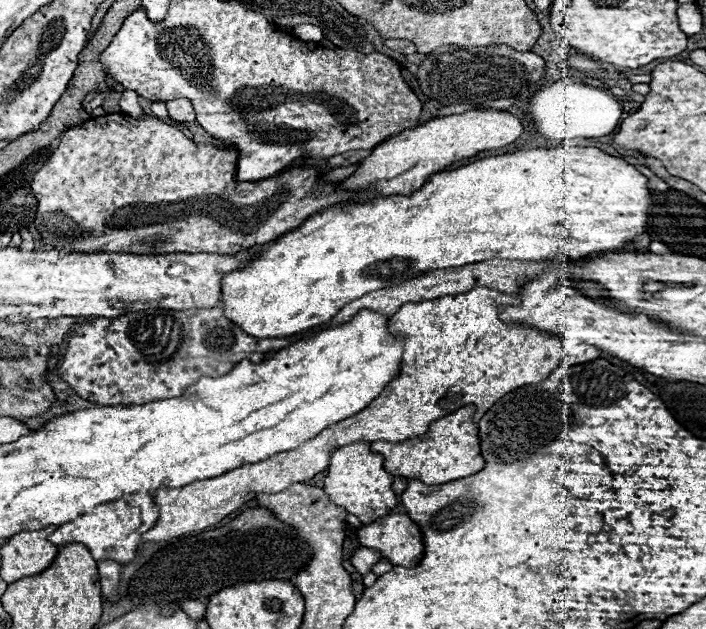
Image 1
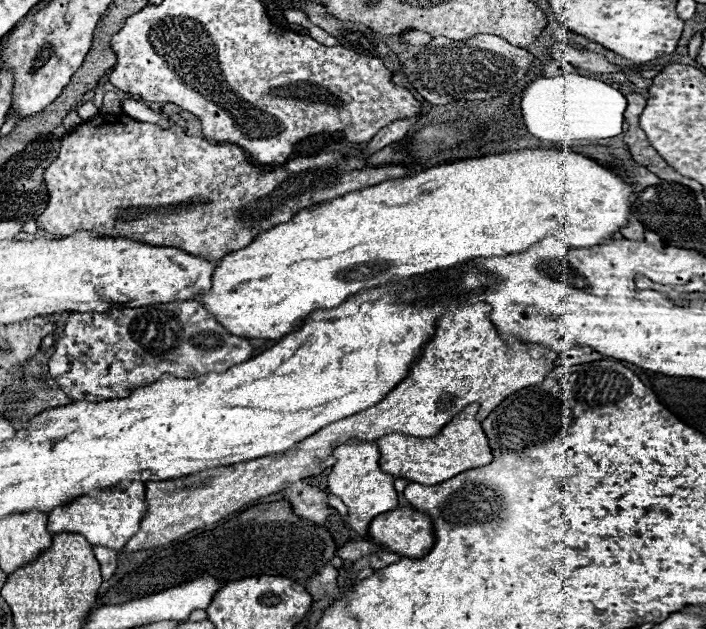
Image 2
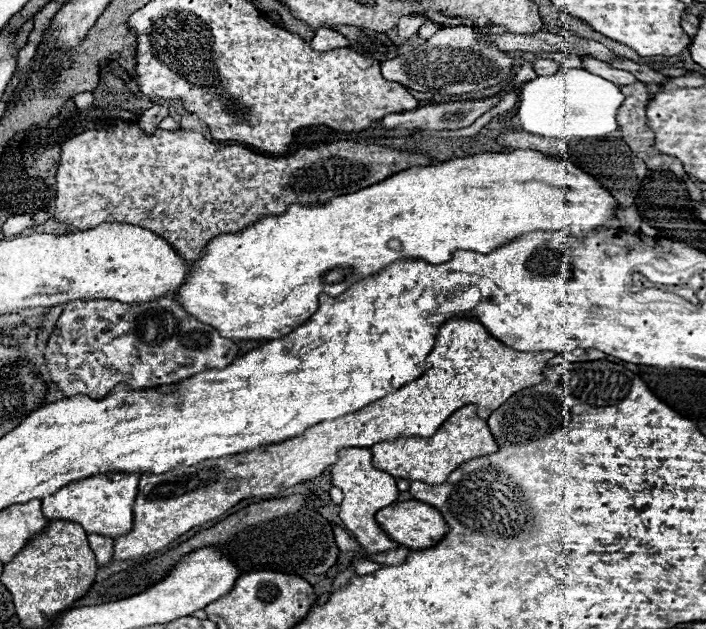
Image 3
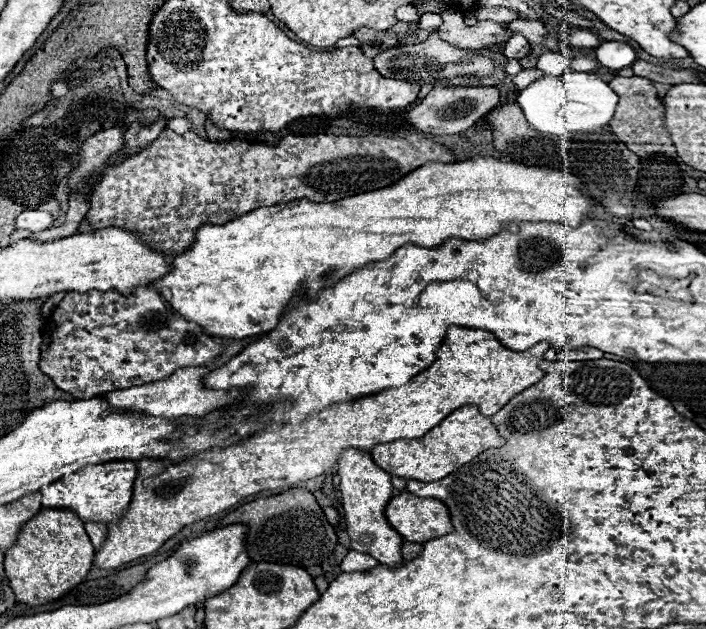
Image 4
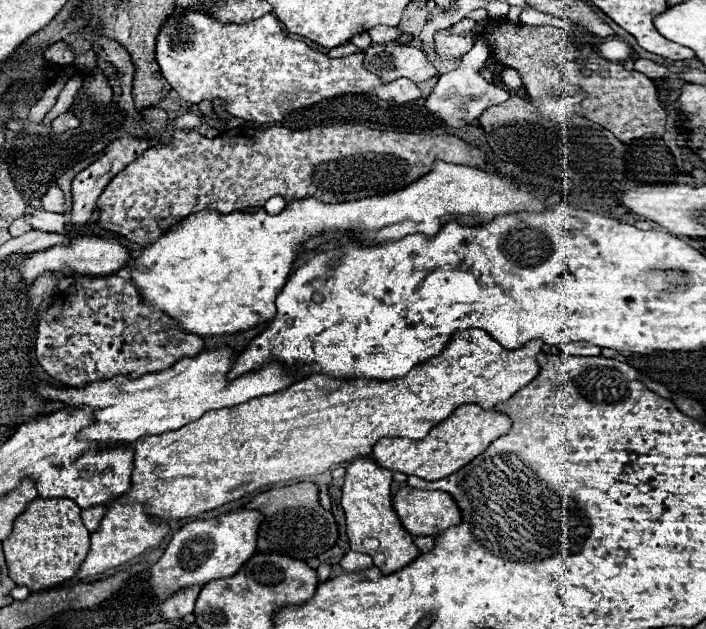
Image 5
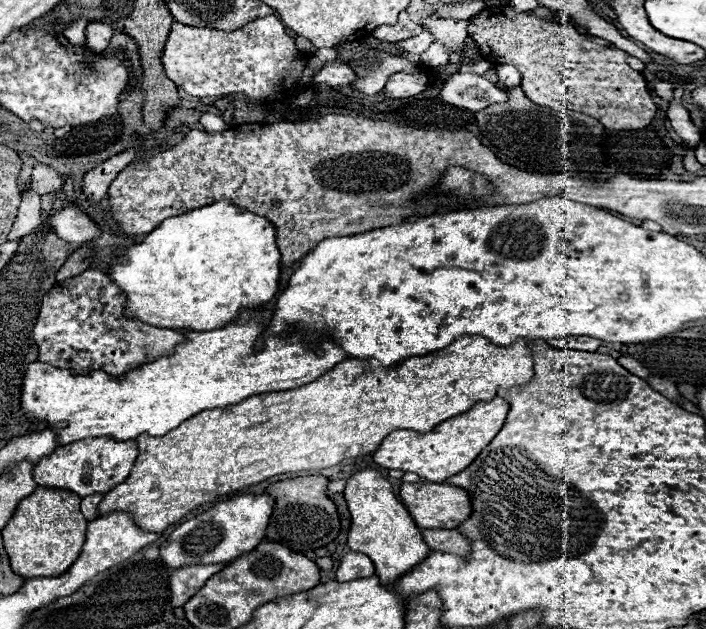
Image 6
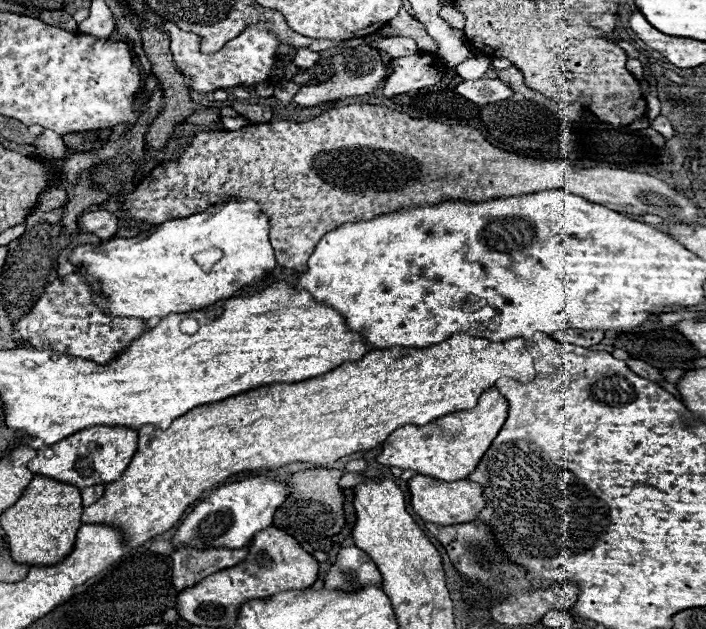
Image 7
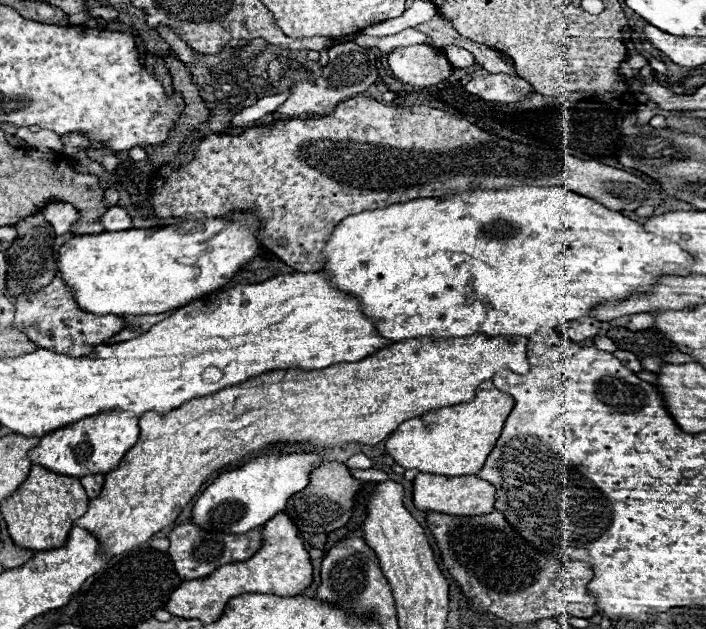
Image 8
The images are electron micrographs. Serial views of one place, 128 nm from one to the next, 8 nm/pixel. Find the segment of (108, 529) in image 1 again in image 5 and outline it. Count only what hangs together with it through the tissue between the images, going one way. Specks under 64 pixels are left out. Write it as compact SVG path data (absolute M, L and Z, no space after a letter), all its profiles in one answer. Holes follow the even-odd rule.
M98 450L98 454L82 454L78 462L70 462L62 470L54 470L50 478L42 478L36 482L36 490L40 498L70 498L82 510L92 506L108 506L122 494L130 490L130 476L132 476L132 460L134 450Z

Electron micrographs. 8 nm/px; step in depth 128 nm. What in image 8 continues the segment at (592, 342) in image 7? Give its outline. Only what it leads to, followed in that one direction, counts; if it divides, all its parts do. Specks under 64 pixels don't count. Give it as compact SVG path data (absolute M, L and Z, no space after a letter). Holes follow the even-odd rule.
M580 318L578 322L562 322L558 330L574 342L582 342L600 334L600 322L596 318Z

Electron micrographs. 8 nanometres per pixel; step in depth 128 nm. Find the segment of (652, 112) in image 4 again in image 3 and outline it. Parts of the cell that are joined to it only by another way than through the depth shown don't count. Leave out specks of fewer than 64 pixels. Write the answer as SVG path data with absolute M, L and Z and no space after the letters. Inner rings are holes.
M642 82L620 88L626 96L626 104L618 110L618 124L624 132L624 140L632 148L632 154L646 162L654 172L672 172L678 178L684 178L682 164L676 158L662 154L654 146L654 132L646 126L646 106L650 100L648 88Z

